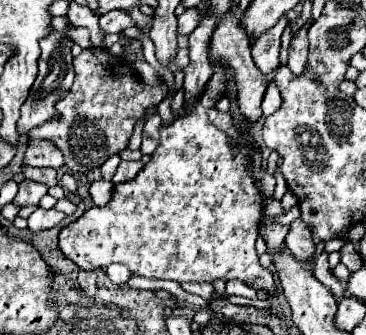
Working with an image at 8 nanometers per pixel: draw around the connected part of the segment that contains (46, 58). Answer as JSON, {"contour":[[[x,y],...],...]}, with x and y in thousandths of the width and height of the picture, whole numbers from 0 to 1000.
{"contour":[[[194,72],[178,84],[178,90],[139,90],[139,101],[128,101],[117,119],[112,119],[112,167],[107,167],[107,221],[101,221],[101,239],[90,251],[90,269],[79,281],[79,293],[68,299],[63,322],[57,322],[57,352],[52,352],[52,400],[74,406],[85,382],[117,370],[123,358],[139,358],[156,346],[150,334],[150,310],[161,293],[172,293],[194,251],[199,251],[199,167],[194,167],[194,137],[205,131],[183,96],[189,96]]]}

